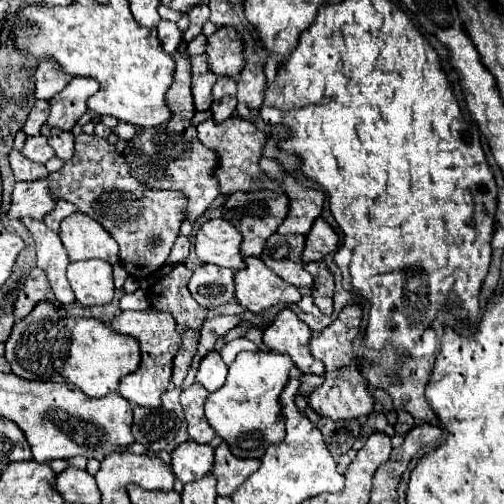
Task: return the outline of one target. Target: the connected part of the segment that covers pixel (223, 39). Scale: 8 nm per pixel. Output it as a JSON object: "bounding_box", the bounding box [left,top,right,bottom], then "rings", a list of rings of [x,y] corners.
{"bounding_box":[207,26,243,78],"rings":[[[233,26],[219,28],[209,36],[207,56],[213,74],[237,78],[243,70],[243,36]]]}

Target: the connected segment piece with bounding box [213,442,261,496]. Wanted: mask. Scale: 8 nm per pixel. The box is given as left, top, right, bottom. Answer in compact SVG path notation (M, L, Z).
M225 442L215 448L215 468L219 496L231 496L255 470L259 470L261 460L235 458Z

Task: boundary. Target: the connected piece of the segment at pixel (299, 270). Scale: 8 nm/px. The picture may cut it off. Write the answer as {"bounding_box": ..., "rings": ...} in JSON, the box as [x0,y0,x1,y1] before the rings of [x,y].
{"bounding_box":[261,234,313,288],"rings":[[[273,234],[263,250],[261,260],[285,282],[307,288],[313,286],[313,276],[305,270],[301,254],[305,248],[303,234]]]}

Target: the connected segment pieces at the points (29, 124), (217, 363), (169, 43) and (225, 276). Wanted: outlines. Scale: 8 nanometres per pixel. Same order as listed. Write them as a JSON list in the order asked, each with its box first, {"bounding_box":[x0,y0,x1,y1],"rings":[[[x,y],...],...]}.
[{"bounding_box":[23,100,49,136],"rings":[[[37,100],[29,118],[27,118],[27,122],[25,122],[25,126],[23,126],[27,136],[37,136],[39,134],[41,126],[47,120],[47,114],[49,114],[49,102],[47,100]]]},{"bounding_box":[197,352,227,392],"rings":[[[209,352],[197,370],[197,382],[203,384],[209,392],[215,392],[223,386],[227,378],[227,364],[221,360],[219,352]]]},{"bounding_box":[157,20,183,54],"rings":[[[161,20],[159,26],[157,26],[157,30],[159,30],[159,40],[163,44],[163,50],[167,54],[173,54],[177,50],[177,46],[179,46],[181,38],[183,38],[181,30],[177,28],[175,22],[167,22],[167,20]]]},{"bounding_box":[189,264,235,308],"rings":[[[201,264],[189,280],[189,292],[205,308],[225,306],[235,296],[233,270],[215,264]]]}]

